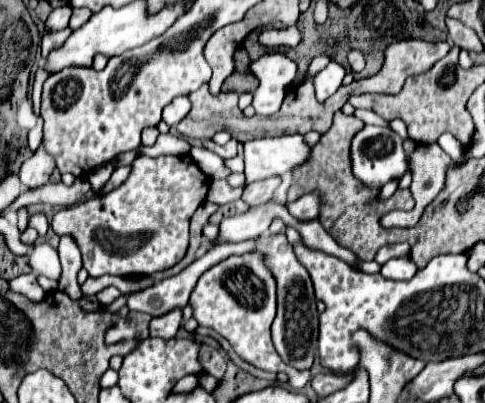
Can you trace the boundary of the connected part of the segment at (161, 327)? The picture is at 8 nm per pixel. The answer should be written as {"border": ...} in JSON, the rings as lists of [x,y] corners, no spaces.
{"border":[[[172,310],[160,318],[152,318],[150,322],[150,336],[170,340],[176,336],[182,320],[182,310]]]}

